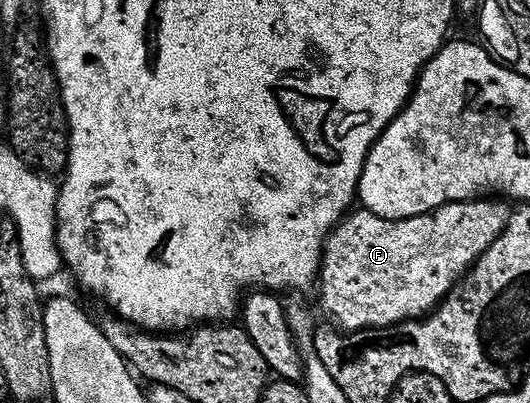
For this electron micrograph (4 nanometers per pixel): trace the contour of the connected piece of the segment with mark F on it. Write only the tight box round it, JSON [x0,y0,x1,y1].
[317,197,509,333]

